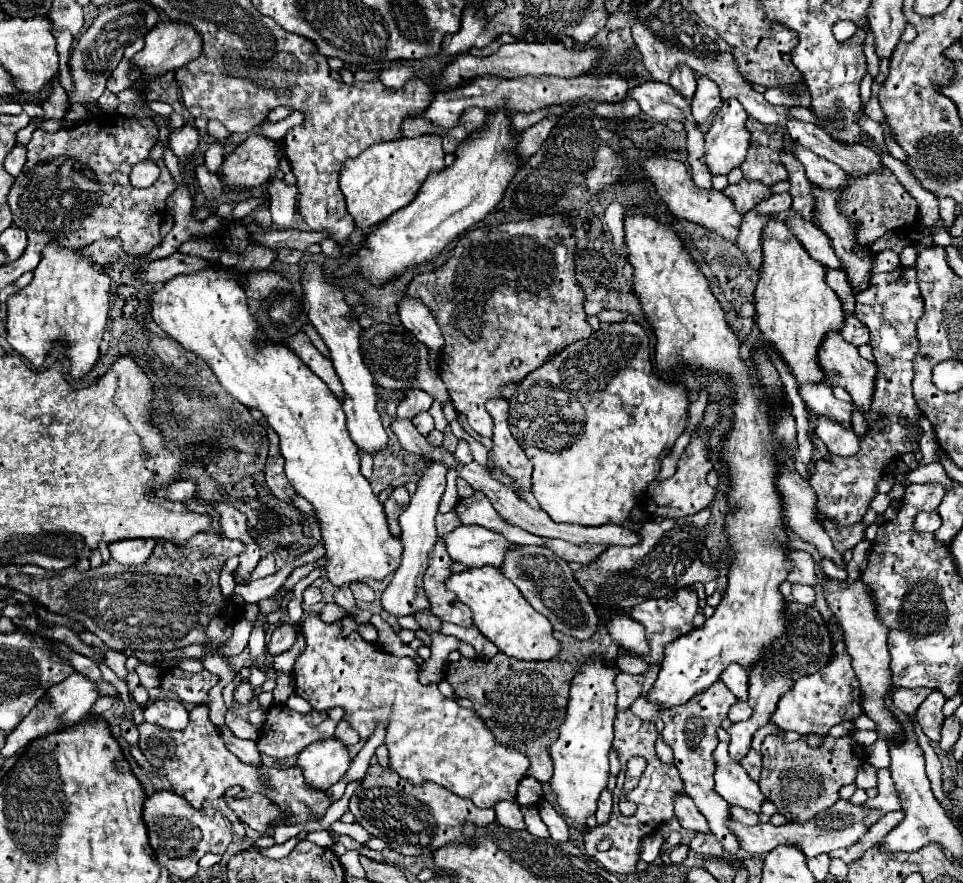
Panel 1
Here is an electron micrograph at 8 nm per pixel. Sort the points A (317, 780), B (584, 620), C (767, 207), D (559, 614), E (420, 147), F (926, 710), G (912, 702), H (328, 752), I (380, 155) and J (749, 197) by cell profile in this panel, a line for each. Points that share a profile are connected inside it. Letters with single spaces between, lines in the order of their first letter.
A H
B D
C
E I
F
G
J

